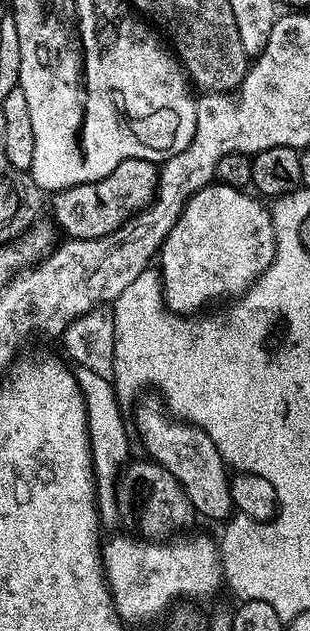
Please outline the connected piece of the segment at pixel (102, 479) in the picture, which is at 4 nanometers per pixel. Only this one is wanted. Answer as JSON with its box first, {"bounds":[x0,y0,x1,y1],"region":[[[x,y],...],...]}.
{"bounds":[75,368,130,528],"region":[[[75,368],[75,379],[81,389],[85,403],[86,431],[89,433],[90,456],[93,457],[94,502],[99,522],[106,528],[119,524],[118,506],[116,505],[115,485],[124,464],[129,460],[130,443],[120,413],[121,404],[114,391],[113,382],[101,377],[89,369]]]}

